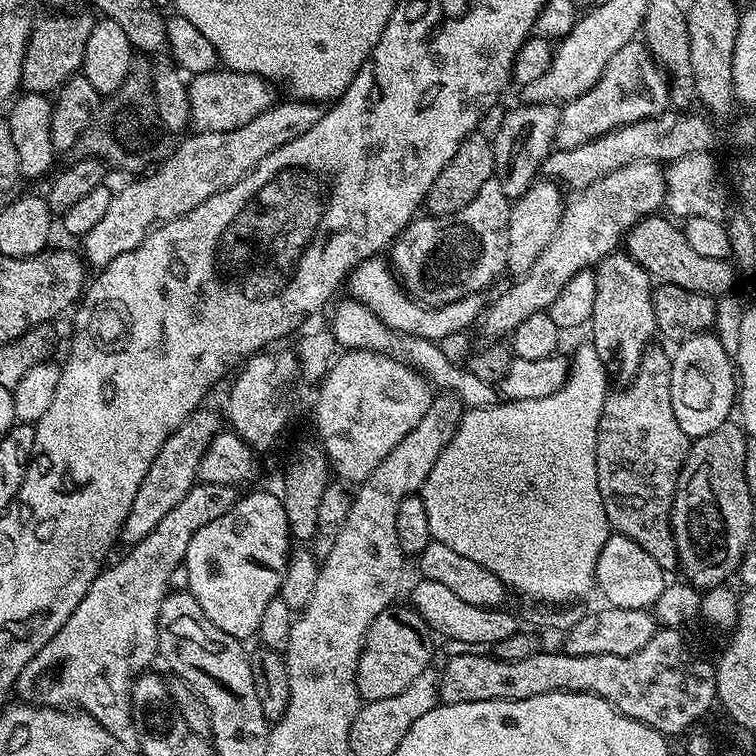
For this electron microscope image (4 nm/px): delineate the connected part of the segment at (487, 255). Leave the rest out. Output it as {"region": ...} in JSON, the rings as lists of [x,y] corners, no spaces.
{"region":[[[495,178],[486,182],[471,202],[466,202],[462,210],[451,212],[449,216],[420,214],[396,237],[391,245],[390,264],[399,281],[415,300],[422,304],[449,304],[463,296],[483,293],[496,280],[496,275],[508,267],[508,231],[510,230],[510,210],[512,204],[502,194],[502,186]]]}

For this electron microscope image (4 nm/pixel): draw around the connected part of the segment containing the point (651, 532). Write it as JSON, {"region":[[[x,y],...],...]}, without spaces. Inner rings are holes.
{"region":[[[657,346],[649,347],[644,353],[640,369],[627,381],[624,393],[619,396],[616,390],[609,391],[604,400],[602,418],[598,426],[596,443],[596,465],[598,466],[598,490],[602,494],[602,506],[606,506],[606,518],[613,533],[630,538],[658,562],[665,570],[677,567],[675,536],[671,526],[672,497],[676,492],[684,462],[688,459],[690,438],[678,426],[674,418],[674,406],[670,398],[670,373],[672,362],[669,353]]]}

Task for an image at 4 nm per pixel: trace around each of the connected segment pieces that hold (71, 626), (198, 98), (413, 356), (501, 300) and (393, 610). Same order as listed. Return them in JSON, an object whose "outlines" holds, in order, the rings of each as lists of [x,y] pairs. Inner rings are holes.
{"outlines":[[[[197,482],[190,494],[142,538],[142,542],[131,545],[128,553],[117,564],[109,563],[94,578],[90,590],[86,590],[86,598],[78,602],[74,614],[66,618],[62,630],[38,650],[34,658],[22,670],[16,679],[14,692],[21,701],[35,702],[45,708],[76,709],[92,716],[111,736],[122,746],[138,749],[138,738],[134,730],[132,717],[132,687],[139,676],[145,675],[146,670],[158,656],[160,643],[158,642],[158,614],[162,610],[162,602],[170,589],[170,573],[185,563],[187,546],[190,545],[191,536],[202,527],[207,526],[222,514],[226,514],[238,499],[238,492],[230,484],[205,484]]],[[[217,66],[214,71],[198,74],[188,80],[190,98],[190,124],[196,132],[225,132],[246,126],[258,114],[262,114],[277,101],[278,95],[271,83],[263,76],[249,72],[234,72],[230,68]]],[[[344,298],[344,301],[332,312],[330,331],[333,340],[341,349],[365,348],[371,352],[387,352],[397,358],[403,358],[427,377],[433,389],[455,396],[465,409],[492,408],[498,402],[497,385],[482,382],[482,378],[478,378],[478,374],[474,374],[466,366],[460,365],[459,368],[440,349],[443,347],[437,341],[395,332],[390,326],[386,326],[386,322],[382,322],[382,318],[378,318],[378,314],[374,314],[374,310],[370,310],[362,302]]],[[[635,160],[633,164],[622,166],[594,182],[586,188],[579,189],[576,196],[567,201],[564,206],[564,213],[558,222],[558,230],[554,230],[554,238],[550,238],[550,246],[542,250],[538,262],[530,266],[530,270],[525,276],[519,277],[515,281],[509,292],[504,292],[496,301],[487,305],[486,311],[482,316],[482,325],[488,338],[507,337],[515,328],[522,326],[526,318],[535,312],[543,312],[562,294],[562,289],[566,287],[566,282],[574,278],[574,274],[591,269],[593,266],[606,259],[611,252],[617,251],[621,247],[622,241],[627,234],[640,220],[648,216],[655,216],[665,207],[668,194],[668,182],[666,172],[657,161],[654,160]]],[[[390,606],[374,618],[364,639],[360,657],[356,663],[356,685],[361,701],[394,698],[418,678],[433,663],[432,639],[434,633],[412,606]]]]}

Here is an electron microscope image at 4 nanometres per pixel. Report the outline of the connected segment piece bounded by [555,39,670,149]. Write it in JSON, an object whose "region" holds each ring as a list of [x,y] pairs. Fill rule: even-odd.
{"region":[[[639,39],[630,41],[626,46],[622,46],[622,50],[618,50],[618,54],[614,54],[614,58],[610,58],[606,70],[602,70],[602,78],[598,78],[598,82],[594,82],[594,86],[590,86],[590,90],[586,90],[586,94],[568,101],[561,107],[555,147],[557,149],[577,148],[594,138],[613,132],[615,128],[622,128],[639,120],[662,115],[670,108],[668,88],[670,89],[669,77],[664,69],[653,60],[652,53],[648,51],[648,45]]]}

